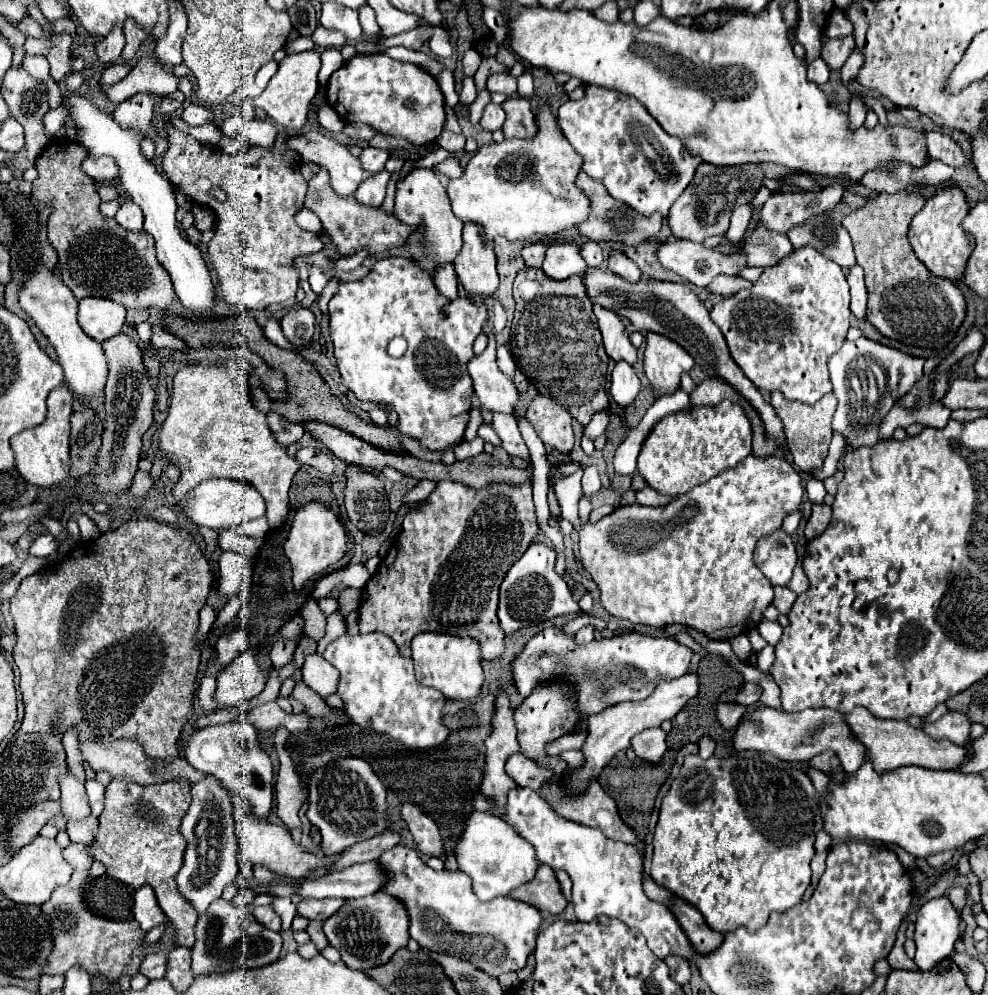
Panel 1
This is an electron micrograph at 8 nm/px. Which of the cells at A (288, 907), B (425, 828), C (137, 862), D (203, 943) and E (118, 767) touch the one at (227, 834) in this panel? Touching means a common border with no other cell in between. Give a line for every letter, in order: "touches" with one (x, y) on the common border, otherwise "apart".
A: apart
B: apart
C: touches (183, 856)
D: touches (208, 907)
E: touches (199, 781)

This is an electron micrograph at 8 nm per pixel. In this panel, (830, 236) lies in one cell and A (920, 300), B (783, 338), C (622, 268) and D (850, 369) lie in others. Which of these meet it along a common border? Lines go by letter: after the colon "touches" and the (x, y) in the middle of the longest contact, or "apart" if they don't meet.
A: touches (850, 238)
B: touches (821, 253)
C: apart
D: apart

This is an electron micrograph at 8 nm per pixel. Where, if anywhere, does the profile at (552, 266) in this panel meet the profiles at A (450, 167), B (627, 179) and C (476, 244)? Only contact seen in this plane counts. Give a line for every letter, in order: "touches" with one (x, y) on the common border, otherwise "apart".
A: apart
B: apart
C: apart

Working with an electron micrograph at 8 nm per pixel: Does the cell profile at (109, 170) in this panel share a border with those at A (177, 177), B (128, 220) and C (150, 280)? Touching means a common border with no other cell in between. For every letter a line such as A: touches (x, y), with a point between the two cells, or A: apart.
A: apart
B: apart
C: touches (87, 173)

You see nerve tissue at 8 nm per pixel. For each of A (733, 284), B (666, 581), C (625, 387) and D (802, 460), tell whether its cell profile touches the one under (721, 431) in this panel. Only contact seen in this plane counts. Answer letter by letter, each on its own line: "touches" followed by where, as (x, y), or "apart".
A: apart
B: touches (712, 477)
C: apart
D: apart

